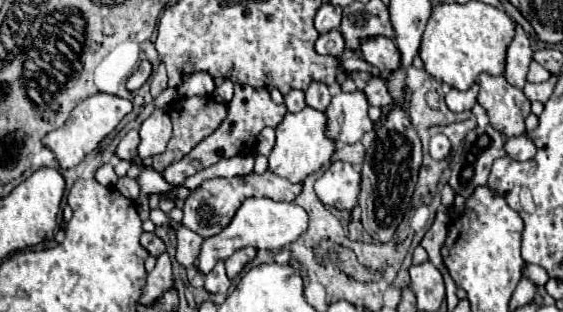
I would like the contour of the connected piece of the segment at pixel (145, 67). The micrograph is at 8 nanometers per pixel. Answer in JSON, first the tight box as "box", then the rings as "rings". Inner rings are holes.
{"box":[127,60,151,92],"rings":[[[143,60],[143,62],[139,64],[139,68],[129,76],[129,80],[127,80],[127,90],[131,90],[131,92],[139,90],[149,76],[151,76],[151,64],[149,64],[147,60]]]}

